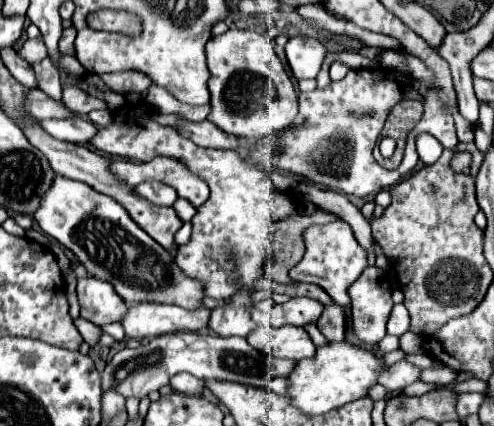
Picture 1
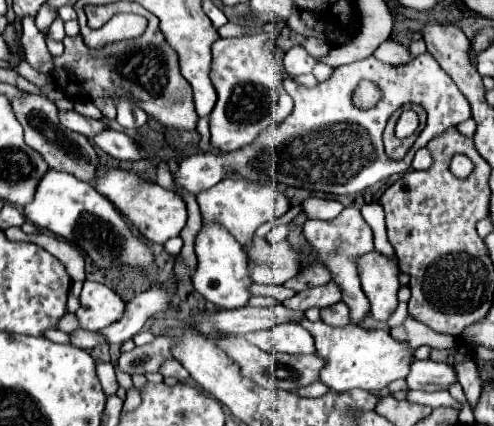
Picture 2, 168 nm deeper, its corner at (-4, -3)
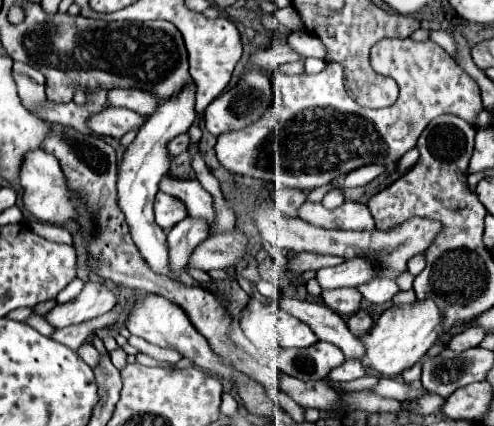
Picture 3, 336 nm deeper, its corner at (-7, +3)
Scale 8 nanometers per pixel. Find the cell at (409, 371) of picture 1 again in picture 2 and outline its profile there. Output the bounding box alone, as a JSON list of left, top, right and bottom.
[406,361,456,391]

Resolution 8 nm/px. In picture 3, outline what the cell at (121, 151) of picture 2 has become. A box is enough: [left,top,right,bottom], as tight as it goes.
[167,133,191,155]

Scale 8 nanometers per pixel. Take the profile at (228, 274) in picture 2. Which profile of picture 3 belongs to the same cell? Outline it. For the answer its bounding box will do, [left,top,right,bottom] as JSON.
[159,175,215,227]

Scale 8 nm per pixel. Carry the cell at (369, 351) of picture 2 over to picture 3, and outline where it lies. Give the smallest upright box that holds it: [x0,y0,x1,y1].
[361,299,443,375]

